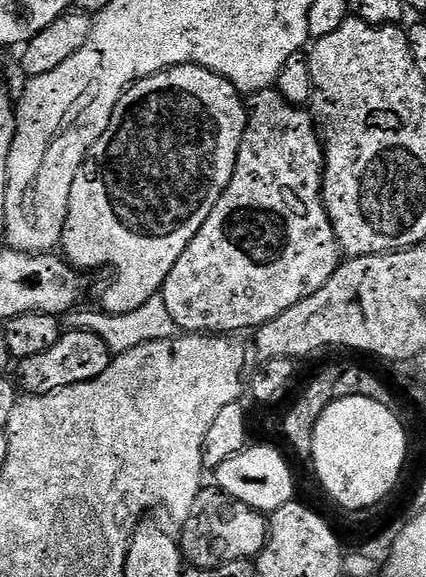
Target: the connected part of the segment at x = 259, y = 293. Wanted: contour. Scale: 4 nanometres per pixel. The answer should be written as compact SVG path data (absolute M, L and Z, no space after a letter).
M275 88L260 90L251 95L247 108L246 132L242 136L242 144L236 167L230 176L230 184L222 192L218 204L214 204L210 216L206 216L206 224L202 224L194 240L186 244L186 252L178 256L178 264L170 268L170 276L166 276L164 281L162 296L166 300L166 308L170 311L170 316L174 316L174 324L184 332L199 332L205 336L232 336L237 333L235 330L255 331L265 326L270 320L282 316L286 308L294 308L294 304L314 296L314 292L321 290L330 280L330 276L334 276L334 272L342 261L340 242L336 238L332 221L324 207L324 143L317 119L305 107L287 102Z

